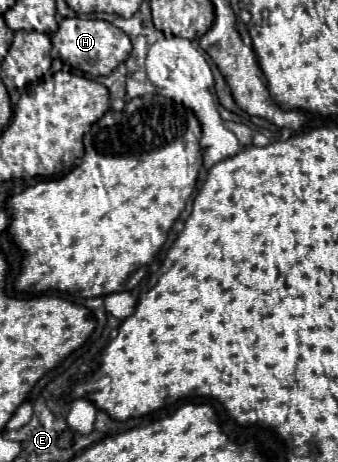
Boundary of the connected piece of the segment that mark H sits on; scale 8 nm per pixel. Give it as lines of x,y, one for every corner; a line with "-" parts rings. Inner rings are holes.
63,18
59,30
51,36
53,59
58,58
63,63
87,72
91,76
107,76
111,74
117,64
125,62
131,54
131,40
121,32
121,28
105,22
105,20
91,20
91,18

